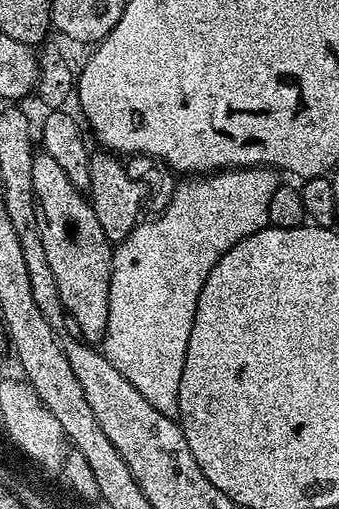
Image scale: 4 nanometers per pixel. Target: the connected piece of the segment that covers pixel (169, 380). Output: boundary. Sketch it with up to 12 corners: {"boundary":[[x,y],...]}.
{"boundary":[[261,165],[185,178],[115,244],[102,350],[154,409],[202,285],[269,226]]}

